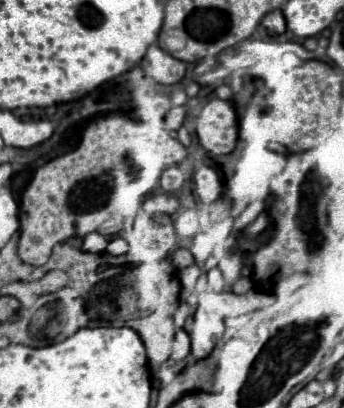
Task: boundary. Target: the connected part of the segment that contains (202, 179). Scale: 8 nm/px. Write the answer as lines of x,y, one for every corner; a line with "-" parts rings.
202,165
194,173
194,191
202,201
216,201
222,191
222,181
218,171
214,167

